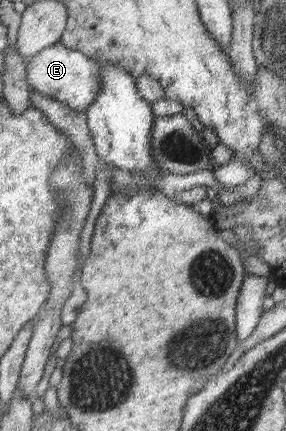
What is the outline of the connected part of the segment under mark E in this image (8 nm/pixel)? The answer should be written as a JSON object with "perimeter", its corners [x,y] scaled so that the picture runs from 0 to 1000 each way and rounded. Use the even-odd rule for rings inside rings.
{"perimeter":[[[199,97],[126,130],[94,132],[94,188],[108,204],[154,223],[220,237],[252,255],[294,262],[336,232],[353,206],[350,155],[332,137],[308,135],[273,116],[245,116]]]}

